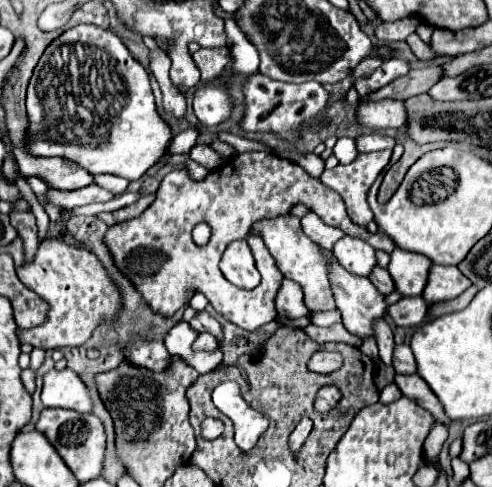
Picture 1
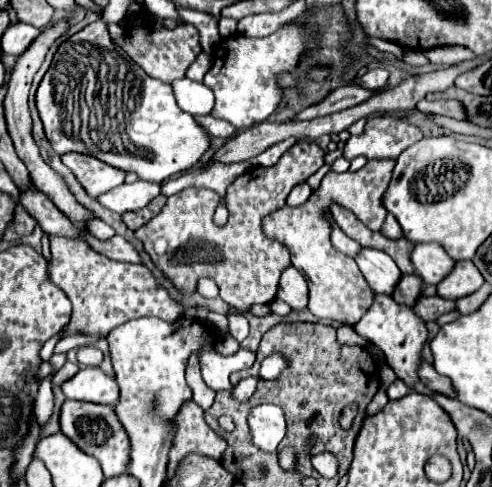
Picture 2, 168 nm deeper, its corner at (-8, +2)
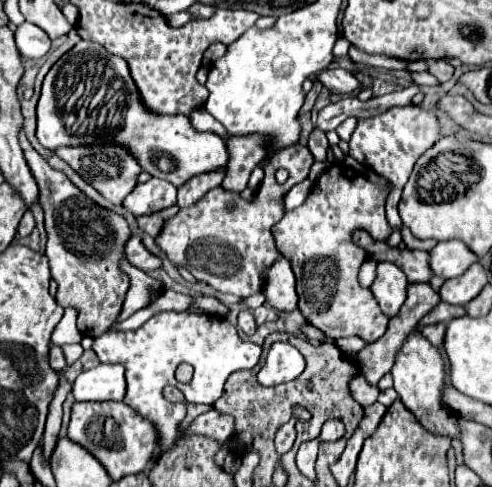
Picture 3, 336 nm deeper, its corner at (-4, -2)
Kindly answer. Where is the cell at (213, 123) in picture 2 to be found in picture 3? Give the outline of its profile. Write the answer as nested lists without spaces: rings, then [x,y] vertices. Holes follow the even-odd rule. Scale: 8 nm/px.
[[[248,133],[244,137],[228,135],[224,141],[228,149],[228,173],[222,187],[228,191],[244,191],[252,169],[266,157],[272,141],[260,133]]]

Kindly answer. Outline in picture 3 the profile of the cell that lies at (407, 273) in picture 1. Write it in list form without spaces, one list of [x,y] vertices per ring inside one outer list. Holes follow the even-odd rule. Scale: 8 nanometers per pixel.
[[[456,239],[438,243],[428,251],[428,255],[430,255],[432,275],[438,275],[442,279],[452,279],[462,275],[476,261],[476,255],[468,247],[464,247],[462,241]]]

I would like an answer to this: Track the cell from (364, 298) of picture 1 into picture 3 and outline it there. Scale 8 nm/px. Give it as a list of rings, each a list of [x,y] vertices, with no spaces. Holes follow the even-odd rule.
[[[414,329],[406,335],[390,373],[394,377],[394,389],[400,395],[400,401],[420,419],[426,429],[458,439],[456,415],[444,405],[440,397],[440,391],[444,387],[444,359],[420,329]]]

